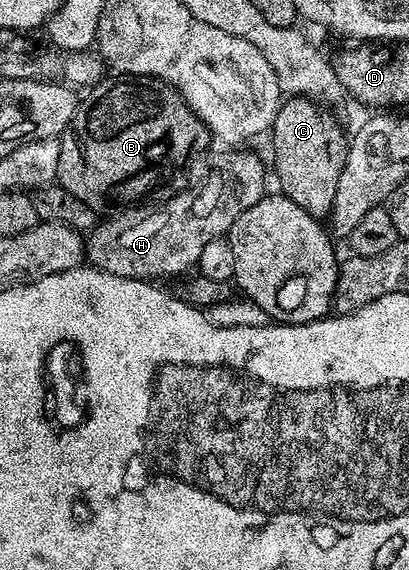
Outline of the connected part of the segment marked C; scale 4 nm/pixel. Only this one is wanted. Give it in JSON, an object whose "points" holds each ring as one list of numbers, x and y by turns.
{"points":[[289,96,281,100,270,130,272,165,276,168,279,192,317,219,327,218,332,212,338,175,342,175,350,140,349,134,344,134,339,123,324,109,327,108,311,97]]}

